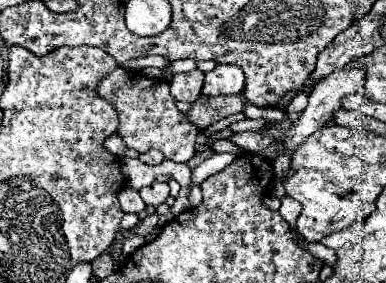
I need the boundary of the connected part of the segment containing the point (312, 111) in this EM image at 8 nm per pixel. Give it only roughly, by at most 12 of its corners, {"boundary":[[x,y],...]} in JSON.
{"boundary":[[341,68],[309,94],[301,118],[287,130],[297,146],[341,110],[349,94],[365,98],[365,70]]}

